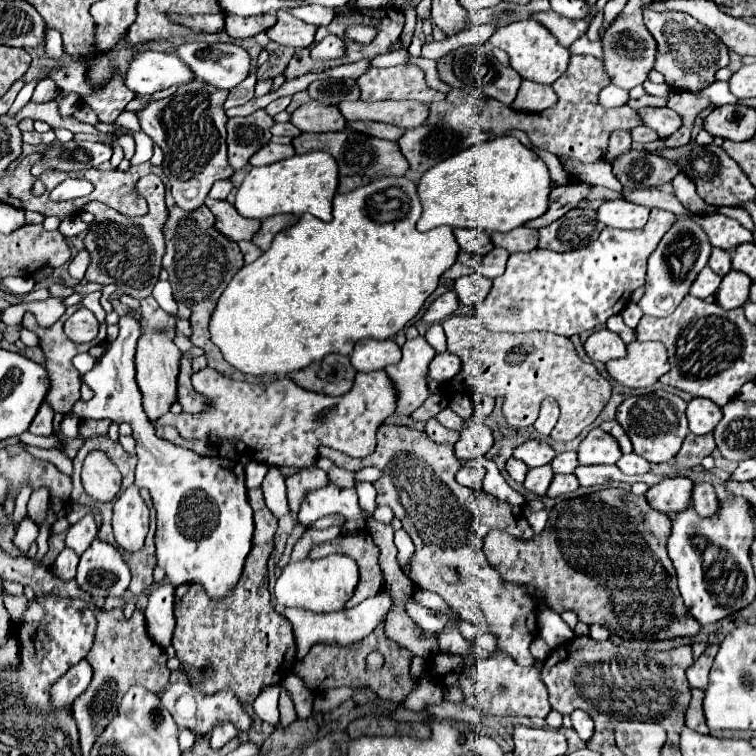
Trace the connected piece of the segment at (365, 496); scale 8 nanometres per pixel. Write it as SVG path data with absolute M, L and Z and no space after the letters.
M358 481L354 487L356 487L356 493L358 493L358 499L362 501L362 509L368 511L368 515L372 515L374 509L376 509L374 485L370 481Z

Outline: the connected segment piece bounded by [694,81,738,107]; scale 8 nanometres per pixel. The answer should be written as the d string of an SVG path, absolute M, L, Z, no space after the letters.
M714 81L712 85L700 89L700 91L694 91L696 97L702 97L702 99L708 99L710 105L714 107L720 107L720 105L736 104L738 99L730 93L728 89L728 83L726 81Z

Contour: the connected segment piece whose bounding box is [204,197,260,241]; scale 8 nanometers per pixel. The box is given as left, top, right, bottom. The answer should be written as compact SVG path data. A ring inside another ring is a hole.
M206 199L204 201L208 205L208 209L214 213L216 217L216 229L232 239L232 241L242 241L242 239L252 239L254 233L260 229L260 221L258 219L246 219L242 217L234 205L230 205L228 201L216 201L216 199Z

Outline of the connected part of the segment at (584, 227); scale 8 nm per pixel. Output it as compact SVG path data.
M576 207L548 227L540 229L540 249L552 249L568 253L580 247L588 247L598 239L604 225L596 219L596 209Z

